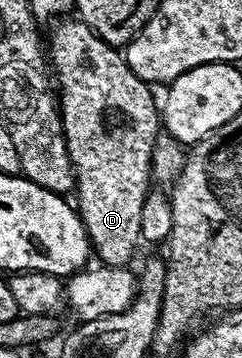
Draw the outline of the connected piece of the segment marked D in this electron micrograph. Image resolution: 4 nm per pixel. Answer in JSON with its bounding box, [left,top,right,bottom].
[50,20,162,267]

